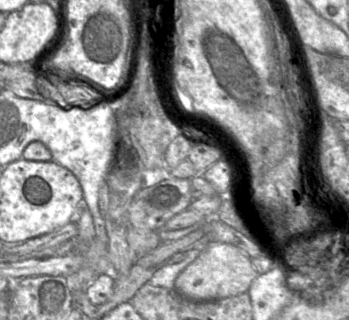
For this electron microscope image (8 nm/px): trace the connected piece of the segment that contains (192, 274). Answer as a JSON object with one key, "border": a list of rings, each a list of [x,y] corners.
{"border":[[[216,242],[208,244],[177,276],[174,289],[195,302],[214,301],[247,292],[257,276],[251,258],[241,249],[231,244]]]}

